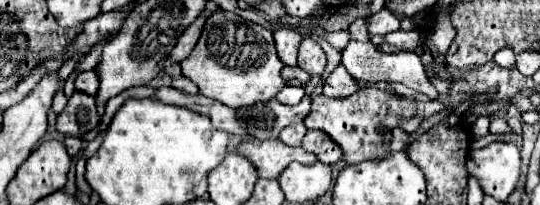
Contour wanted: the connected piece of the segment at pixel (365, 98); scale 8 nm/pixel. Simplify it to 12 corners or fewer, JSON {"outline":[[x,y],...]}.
{"outline":[[377,87],[315,95],[307,129],[325,131],[345,163],[387,155],[383,129],[415,107]]}

